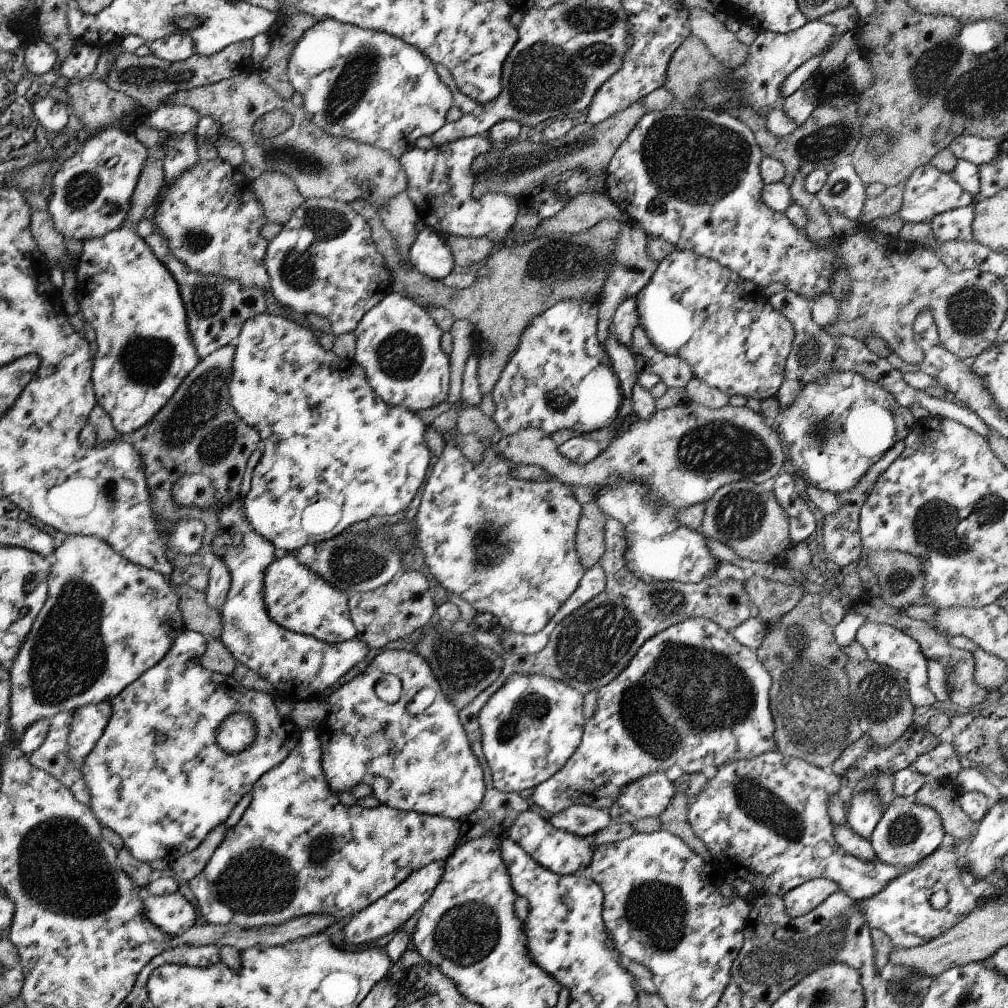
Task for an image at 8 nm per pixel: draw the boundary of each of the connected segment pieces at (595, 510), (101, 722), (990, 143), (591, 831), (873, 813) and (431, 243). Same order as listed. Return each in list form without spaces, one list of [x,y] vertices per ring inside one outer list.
[[[594,502],[584,503],[585,512],[581,518],[577,534],[577,549],[581,561],[587,569],[592,568],[604,554],[604,522],[606,517],[601,508]]]
[[[113,701],[86,705],[76,714],[70,737],[70,754],[74,768],[82,768],[113,720]]]
[[[960,135],[949,144],[949,148],[957,159],[964,159],[979,167],[982,163],[989,163],[1000,156],[1000,141],[974,135]]]
[[[572,805],[561,813],[553,815],[549,821],[558,829],[589,840],[612,823],[612,816],[608,810],[588,805]]]
[[[856,788],[852,796],[845,822],[854,834],[870,840],[873,830],[884,816],[886,806],[881,802],[881,796],[873,789],[862,791],[861,788]]]
[[[430,227],[422,229],[411,244],[407,258],[428,278],[442,281],[453,270],[455,260],[442,234]]]

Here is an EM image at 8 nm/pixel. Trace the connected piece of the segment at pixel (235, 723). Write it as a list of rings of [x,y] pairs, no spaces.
[[[234,713],[221,724],[221,729],[218,729],[217,743],[227,753],[236,754],[249,748],[256,740],[256,734],[256,724],[249,715]]]

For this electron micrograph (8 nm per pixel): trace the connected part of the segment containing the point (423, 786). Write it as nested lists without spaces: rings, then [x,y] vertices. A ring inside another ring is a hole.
[[[384,649],[368,664],[364,672],[336,688],[329,695],[328,704],[330,710],[316,731],[322,743],[321,765],[329,780],[329,787],[336,794],[344,790],[350,791],[354,785],[364,784],[372,788],[374,796],[382,805],[399,811],[418,811],[458,820],[469,817],[481,805],[485,795],[483,768],[474,754],[472,743],[460,719],[460,710],[442,692],[428,662],[416,652]],[[388,673],[398,676],[402,683],[400,699],[394,704],[382,701],[374,691],[380,678]],[[418,692],[424,692],[422,704],[430,702],[430,698],[432,704],[424,712],[412,714],[408,710],[408,702],[416,702]]]

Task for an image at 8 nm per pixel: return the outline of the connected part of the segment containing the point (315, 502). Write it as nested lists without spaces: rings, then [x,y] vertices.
[[[266,312],[245,322],[244,329],[234,342],[237,347],[232,365],[232,378],[229,384],[230,404],[234,407],[248,426],[253,426],[261,435],[263,455],[254,467],[251,476],[251,487],[245,499],[245,515],[250,526],[275,546],[280,553],[296,552],[303,546],[316,544],[338,536],[349,530],[352,524],[364,522],[371,516],[390,516],[398,514],[408,507],[416,492],[420,490],[422,482],[426,480],[426,472],[430,466],[432,454],[425,443],[425,430],[428,425],[413,414],[410,409],[400,405],[385,403],[369,385],[365,370],[354,359],[343,359],[333,351],[326,351],[318,343],[318,336],[312,327],[302,327],[300,324],[287,319],[282,314]]]

